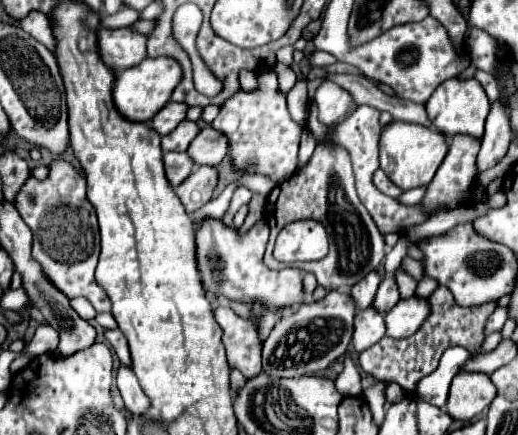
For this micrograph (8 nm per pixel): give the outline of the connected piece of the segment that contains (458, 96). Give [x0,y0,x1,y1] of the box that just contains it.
[426,79,490,139]

